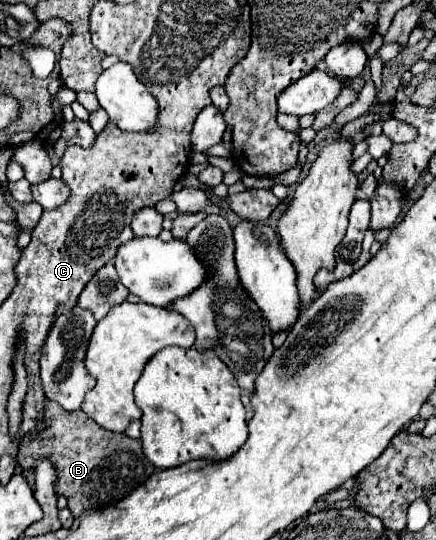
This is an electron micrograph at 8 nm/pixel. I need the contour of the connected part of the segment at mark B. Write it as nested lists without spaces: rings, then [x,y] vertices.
[[[45,400],[43,424],[45,428],[37,434],[23,436],[17,462],[23,468],[33,468],[39,456],[51,458],[57,468],[55,490],[67,498],[69,510],[75,518],[123,500],[155,470],[155,466],[145,458],[141,450],[141,440],[99,428],[91,418],[87,418],[83,410],[67,412],[53,400]]]

